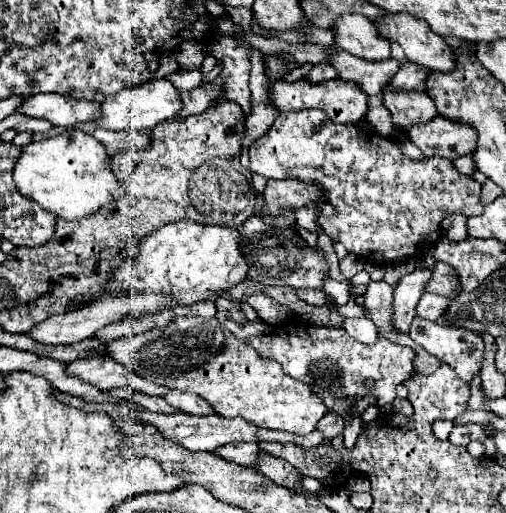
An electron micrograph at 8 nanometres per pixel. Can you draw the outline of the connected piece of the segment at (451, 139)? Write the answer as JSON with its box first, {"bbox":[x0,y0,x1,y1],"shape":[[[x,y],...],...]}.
{"bbox":[404,116,474,160],"shape":[[[436,116],[426,124],[408,126],[404,132],[426,158],[440,156],[454,160],[474,150],[474,130],[470,130],[470,126],[458,126],[456,122],[446,122],[442,116]]]}

